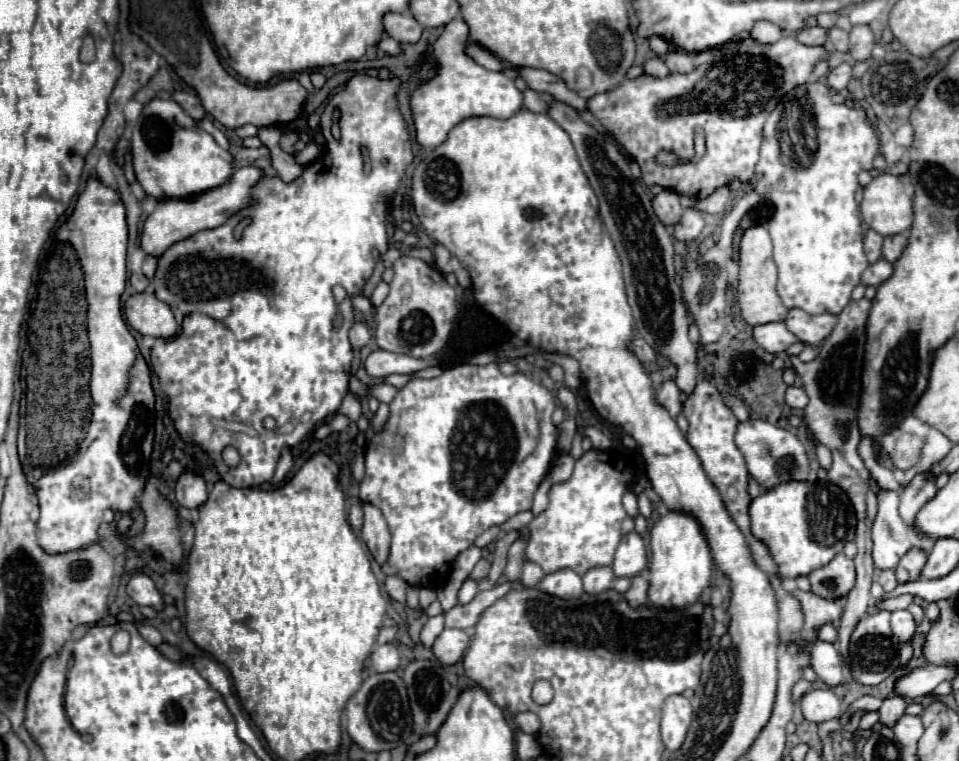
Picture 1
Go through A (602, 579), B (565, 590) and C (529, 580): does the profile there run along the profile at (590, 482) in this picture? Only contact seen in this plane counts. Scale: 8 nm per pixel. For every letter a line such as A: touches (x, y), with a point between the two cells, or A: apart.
A: touches (596, 566)
B: touches (564, 568)
C: touches (539, 565)

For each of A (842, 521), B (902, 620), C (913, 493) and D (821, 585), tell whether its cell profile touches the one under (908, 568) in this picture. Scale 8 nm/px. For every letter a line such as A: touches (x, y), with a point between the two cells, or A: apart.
A: apart
B: apart
C: apart
D: apart

